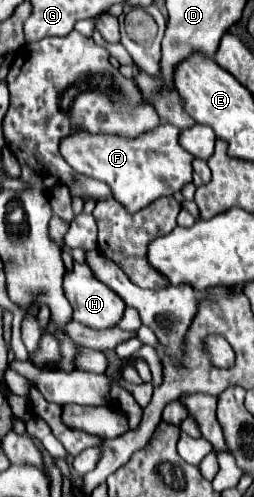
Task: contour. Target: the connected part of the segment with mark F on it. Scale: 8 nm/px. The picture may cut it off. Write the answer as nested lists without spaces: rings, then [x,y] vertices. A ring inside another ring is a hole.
[[[160,124],[152,132],[146,132],[138,138],[74,132],[62,140],[60,152],[76,172],[106,182],[112,188],[114,198],[124,204],[128,212],[138,212],[156,198],[180,192],[182,186],[192,180],[194,156],[180,146],[178,136],[180,130],[172,124]]]

